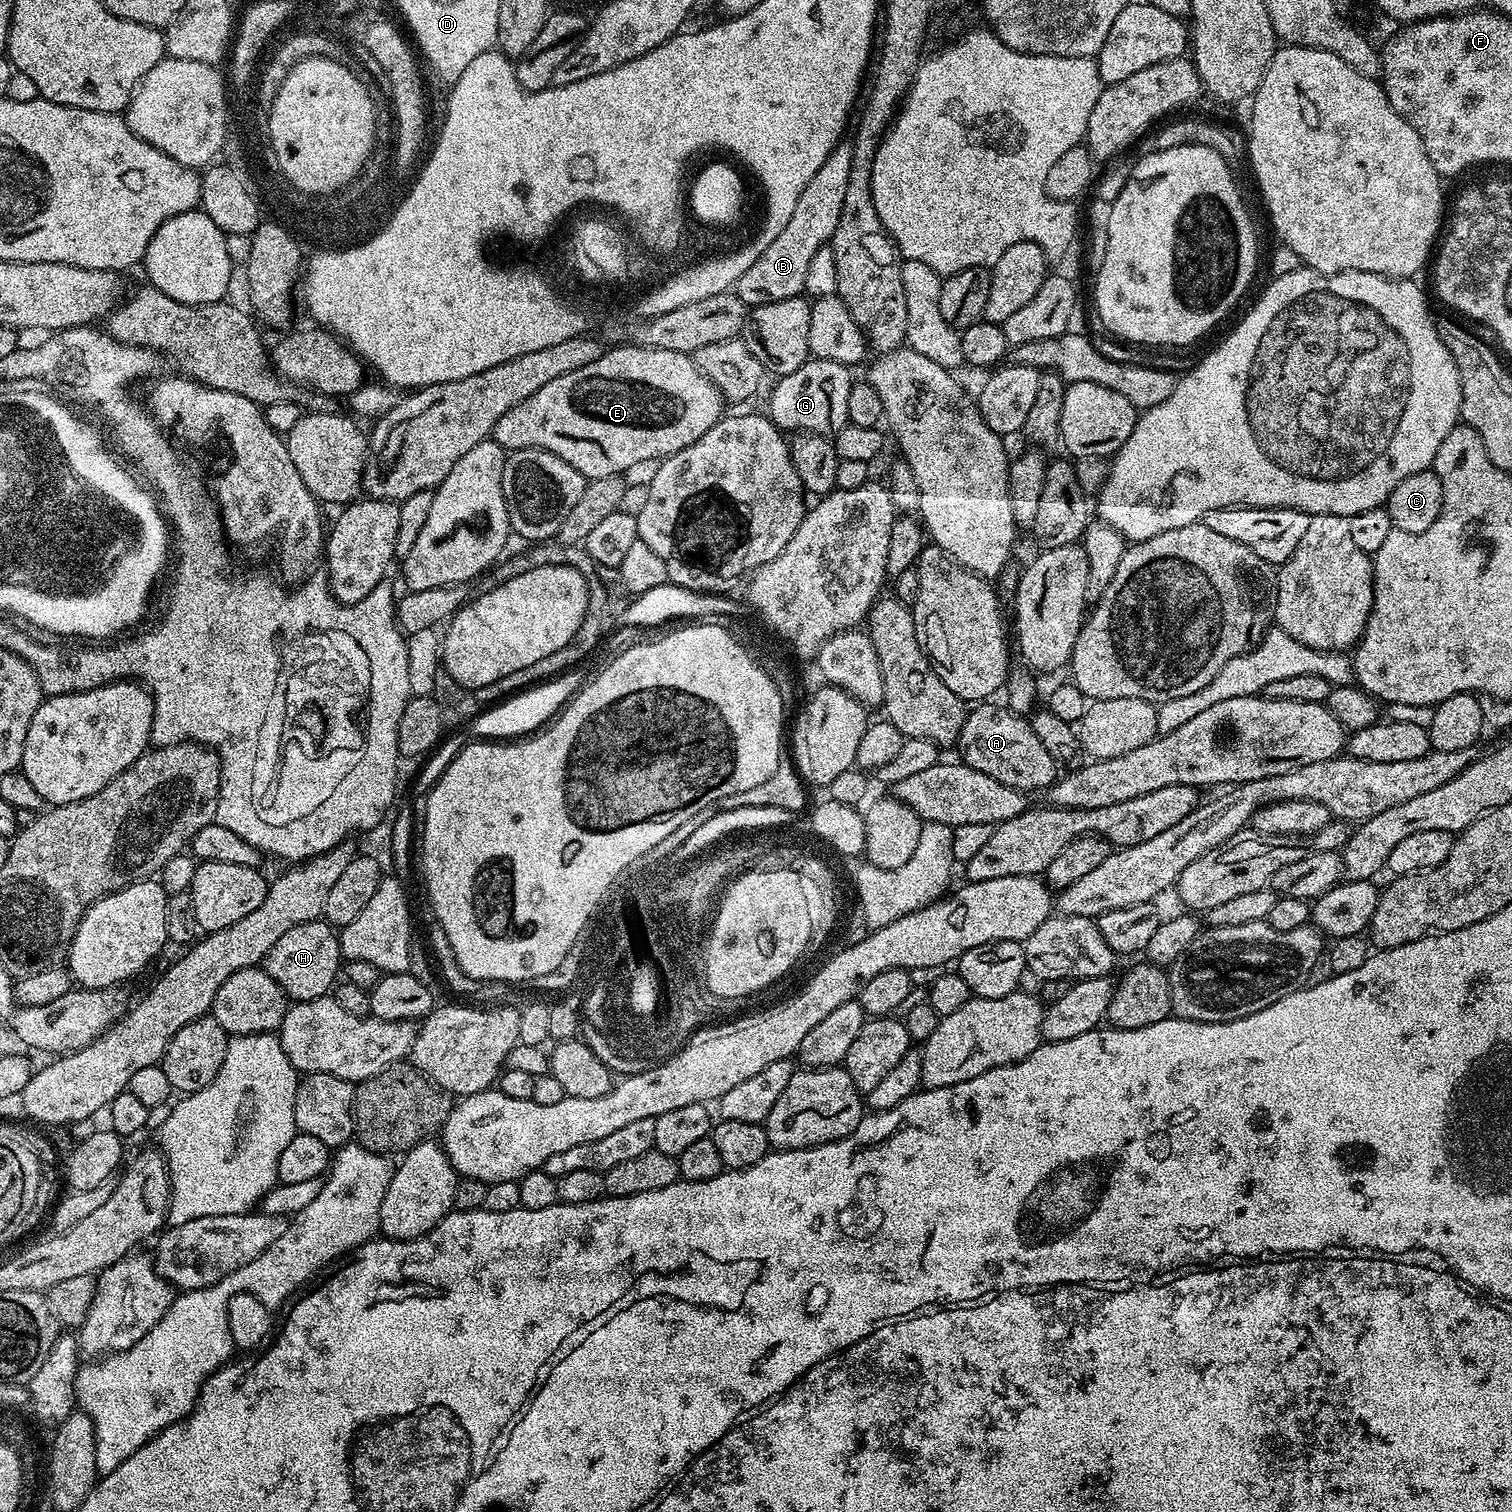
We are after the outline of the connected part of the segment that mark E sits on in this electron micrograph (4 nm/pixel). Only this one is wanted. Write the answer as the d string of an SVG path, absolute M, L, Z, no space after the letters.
M609 347L598 362L590 362L590 366L582 366L582 370L570 370L570 374L562 374L562 378L546 382L546 386L530 394L526 402L518 402L514 410L506 410L496 423L496 443L506 450L546 450L562 458L562 462L570 462L574 470L591 481L627 474L635 464L644 464L647 460L659 462L665 456L672 456L702 438L710 426L722 419L720 391L698 371L689 353L631 347Z

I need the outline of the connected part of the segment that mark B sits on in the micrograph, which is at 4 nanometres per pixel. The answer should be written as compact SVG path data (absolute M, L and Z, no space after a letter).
M841 142L835 150L822 162L822 166L814 173L814 178L806 182L806 190L802 190L798 202L794 205L794 214L790 214L790 222L762 250L758 262L738 278L735 294L749 309L762 306L766 302L782 302L786 298L794 298L804 292L806 269L814 254L831 241L834 230L838 226L838 218L842 214L842 202L846 202L846 182L850 180L852 169L851 143Z

